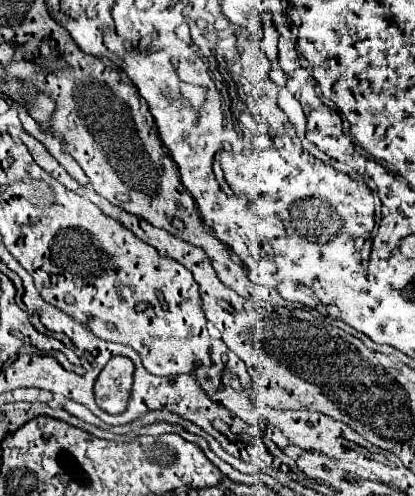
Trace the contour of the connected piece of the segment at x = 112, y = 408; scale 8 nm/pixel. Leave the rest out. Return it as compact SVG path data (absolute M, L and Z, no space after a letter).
M115 356L107 362L95 382L97 406L109 414L123 414L131 396L133 362L125 356Z

